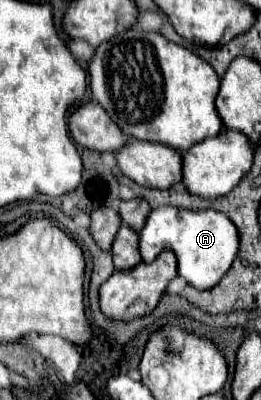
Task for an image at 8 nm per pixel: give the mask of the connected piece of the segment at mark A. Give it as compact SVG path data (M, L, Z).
M173 206L151 210L145 226L139 232L139 252L145 264L161 252L171 250L177 256L177 274L195 290L211 290L233 264L237 256L237 228L225 214L215 210L191 212Z

